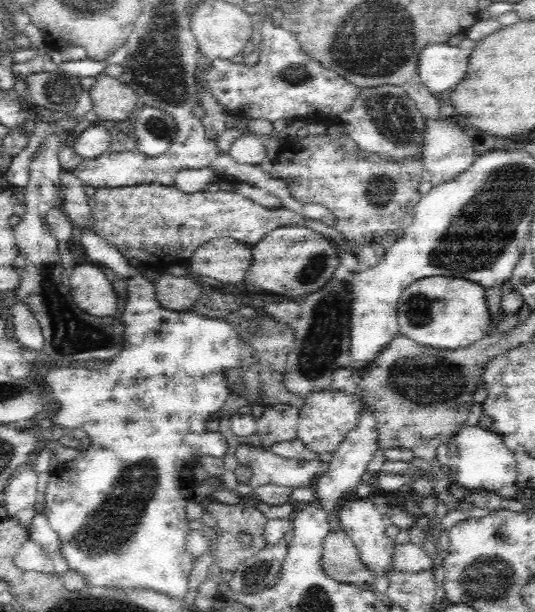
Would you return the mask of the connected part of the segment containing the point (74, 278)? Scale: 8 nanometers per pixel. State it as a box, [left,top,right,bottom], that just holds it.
[66,264,117,319]

